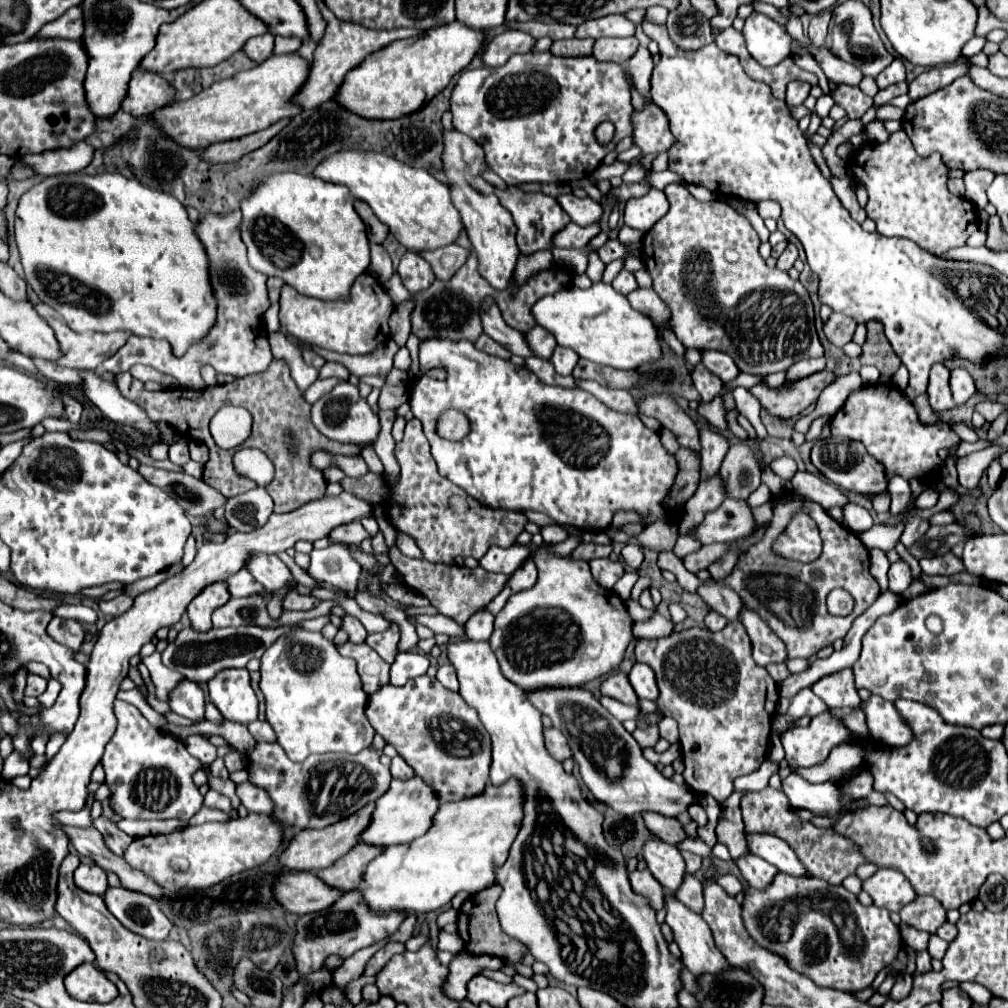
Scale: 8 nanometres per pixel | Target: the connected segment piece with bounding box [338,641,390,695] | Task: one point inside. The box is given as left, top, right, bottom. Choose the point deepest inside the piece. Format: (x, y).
(373, 670)

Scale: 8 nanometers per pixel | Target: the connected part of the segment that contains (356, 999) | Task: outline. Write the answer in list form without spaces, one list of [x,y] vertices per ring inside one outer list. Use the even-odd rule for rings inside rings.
[[[361,976],[358,981],[354,981],[348,989],[346,989],[346,995],[348,995],[348,999],[354,1003],[354,1005],[358,1005],[360,1003],[360,989],[364,987],[364,985],[367,985],[368,983],[375,983],[376,982],[376,977],[367,977],[367,976]]]

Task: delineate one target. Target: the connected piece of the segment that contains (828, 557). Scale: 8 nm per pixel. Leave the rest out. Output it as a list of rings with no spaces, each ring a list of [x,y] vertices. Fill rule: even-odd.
[[[790,497],[780,501],[774,509],[774,517],[764,539],[752,545],[738,559],[734,571],[726,579],[710,579],[712,583],[722,583],[734,589],[744,605],[764,617],[766,625],[786,643],[788,657],[814,657],[822,647],[832,645],[836,639],[844,637],[852,625],[852,621],[862,615],[880,595],[880,587],[876,579],[870,575],[870,559],[868,549],[860,541],[860,537],[848,531],[842,523],[834,521],[816,501],[804,497]],[[796,513],[810,515],[824,539],[824,549],[820,557],[812,563],[800,563],[778,555],[772,545],[782,535],[786,525],[792,521]],[[832,589],[844,589],[854,597],[854,609],[846,617],[830,615],[826,609],[826,597]]]

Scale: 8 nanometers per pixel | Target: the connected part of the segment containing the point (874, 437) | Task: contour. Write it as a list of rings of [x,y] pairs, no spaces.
[[[892,381],[862,385],[852,391],[840,411],[830,419],[830,433],[864,443],[866,451],[884,465],[886,481],[900,475],[906,481],[924,479],[928,487],[934,487],[934,475],[936,481],[940,481],[938,471],[942,471],[946,461],[954,457],[954,449],[960,443],[960,437],[954,433],[950,423],[922,423],[916,407]]]

